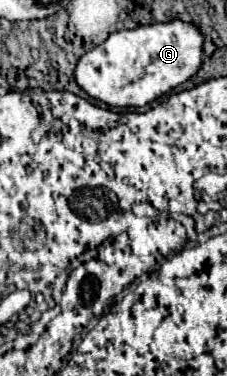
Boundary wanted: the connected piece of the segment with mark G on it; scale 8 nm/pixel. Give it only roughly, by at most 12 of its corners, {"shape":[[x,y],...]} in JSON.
{"shape":[[181,19],[115,31],[75,79],[111,107],[143,107],[199,71]]}

